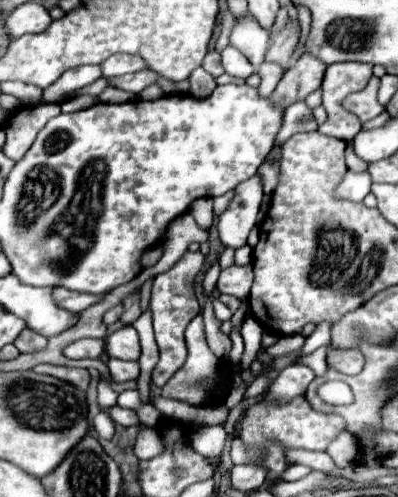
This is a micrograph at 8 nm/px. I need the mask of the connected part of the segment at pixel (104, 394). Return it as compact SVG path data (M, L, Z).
M100 376L100 382L98 382L98 402L102 408L110 408L116 404L116 398L118 394L110 388L110 382L106 376Z

